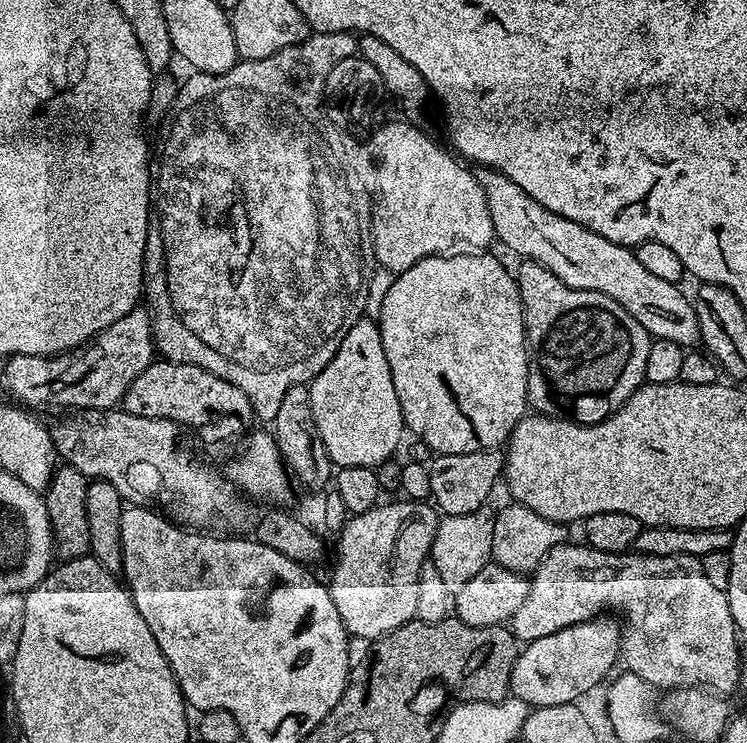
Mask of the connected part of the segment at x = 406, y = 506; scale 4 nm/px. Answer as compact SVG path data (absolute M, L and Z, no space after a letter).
M399 498L393 504L377 503L365 512L355 513L339 532L336 544L336 565L332 568L332 580L328 593L338 606L349 637L361 636L367 642L375 642L398 626L408 623L418 606L418 574L429 559L438 523L438 512L431 503Z

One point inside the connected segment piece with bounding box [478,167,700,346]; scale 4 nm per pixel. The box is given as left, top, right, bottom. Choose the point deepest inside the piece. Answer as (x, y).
(584, 260)

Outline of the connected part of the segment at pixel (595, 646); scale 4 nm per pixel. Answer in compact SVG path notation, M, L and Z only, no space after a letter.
M593 618L582 622L581 624L575 624L569 628L563 628L558 630L554 634L546 634L546 638L538 638L537 640L529 640L519 649L516 661L514 662L514 670L512 671L512 687L510 689L511 695L523 702L523 704L529 705L532 708L545 708L546 706L558 706L559 704L571 704L573 702L579 701L579 696L584 696L588 691L591 690L595 684L603 685L605 683L604 675L611 670L615 664L618 664L620 660L620 634L622 631L621 625L616 624L612 618Z

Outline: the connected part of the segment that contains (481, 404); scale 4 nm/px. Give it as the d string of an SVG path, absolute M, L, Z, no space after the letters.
M472 250L464 254L468 256L456 255L460 254L427 256L414 262L414 266L410 266L410 270L399 273L393 279L390 291L386 293L378 317L382 350L386 350L386 362L390 362L390 378L394 378L394 394L398 394L398 402L402 406L404 427L411 435L413 432L426 447L433 448L433 453L441 456L499 449L511 436L516 423L524 419L526 409L529 407L528 335L524 332L524 307L515 275L504 269L504 264L498 257L484 256L488 254L483 251Z

